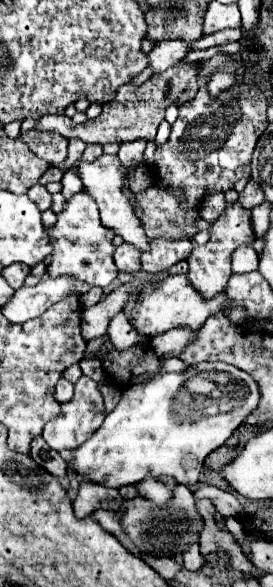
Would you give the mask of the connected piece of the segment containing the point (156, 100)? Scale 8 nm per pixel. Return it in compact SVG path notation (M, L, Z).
M184 60L176 62L172 68L160 74L152 74L144 84L124 84L118 88L114 100L102 104L102 112L94 120L86 120L84 124L74 124L68 116L42 116L40 122L34 126L36 130L50 130L60 132L66 138L80 138L86 144L110 144L110 142L132 142L132 140L154 140L160 122L164 120L164 112L168 106L176 104L182 106L184 102L192 100L200 88L200 64L188 64Z

